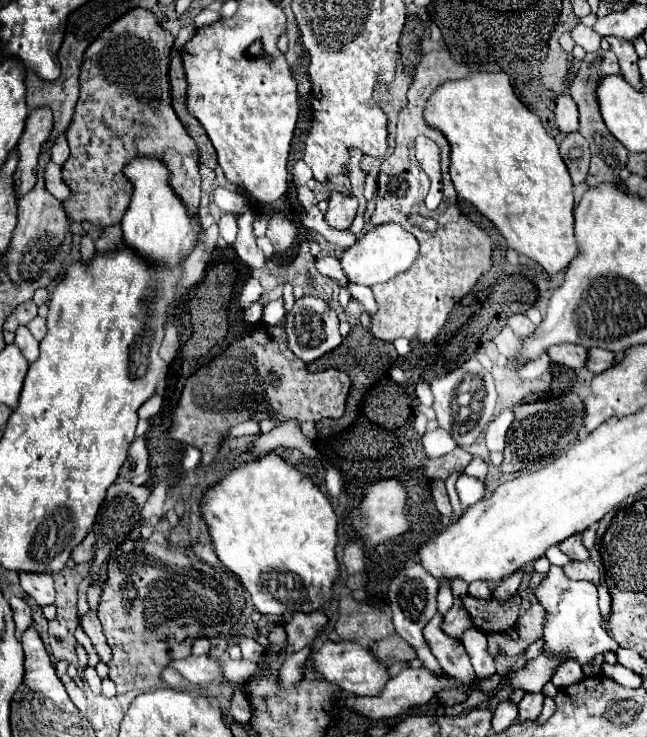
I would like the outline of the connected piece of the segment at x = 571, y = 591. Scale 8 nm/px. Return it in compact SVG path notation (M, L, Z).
M550 566L548 576L536 588L538 602L546 608L544 622L544 652L546 654L566 654L568 660L578 660L582 666L590 664L600 652L616 652L620 646L602 628L602 616L598 610L598 590L594 582L588 580L566 580L562 578L562 568Z

